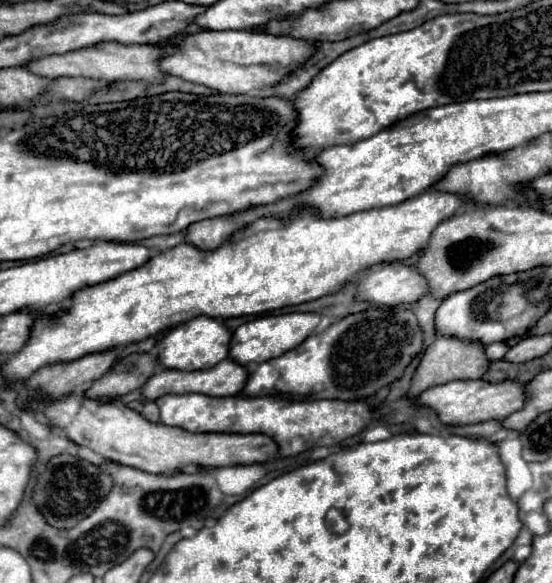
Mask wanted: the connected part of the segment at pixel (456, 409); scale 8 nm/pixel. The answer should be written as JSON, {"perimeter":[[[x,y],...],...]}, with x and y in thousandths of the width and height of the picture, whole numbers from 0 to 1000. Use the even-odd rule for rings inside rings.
{"perimeter":[[[824,652],[770,669],[755,683],[755,690],[781,696],[795,710],[799,724],[828,731],[828,727],[864,727],[893,717],[911,720],[926,707],[947,700],[947,693],[955,690],[955,672],[951,672],[951,659],[937,652],[911,652],[900,659],[889,659],[882,652]]]}

